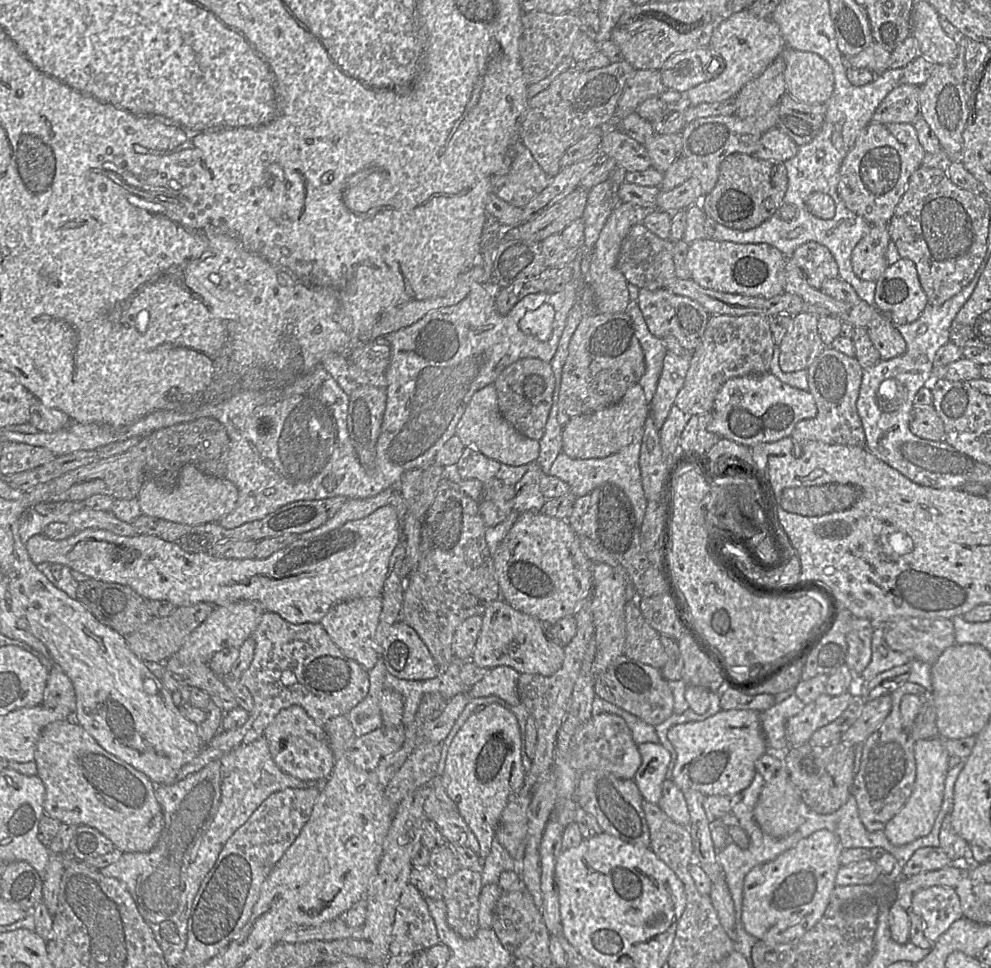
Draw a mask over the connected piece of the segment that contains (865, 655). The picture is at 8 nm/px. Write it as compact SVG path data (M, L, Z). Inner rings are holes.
M854 617L847 634L845 665L854 676L861 675L871 660L871 641L875 624L869 619Z

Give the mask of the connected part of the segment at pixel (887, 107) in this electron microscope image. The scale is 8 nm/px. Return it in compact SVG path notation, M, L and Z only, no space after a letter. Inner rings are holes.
M898 84L879 104L872 121L887 123L913 123L919 116L920 86Z

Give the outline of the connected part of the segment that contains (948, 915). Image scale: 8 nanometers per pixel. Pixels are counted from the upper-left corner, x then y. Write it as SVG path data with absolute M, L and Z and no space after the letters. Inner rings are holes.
M931 886L916 892L911 900L910 911L918 915L923 923L924 936L936 941L955 921L963 918L960 899L955 888Z

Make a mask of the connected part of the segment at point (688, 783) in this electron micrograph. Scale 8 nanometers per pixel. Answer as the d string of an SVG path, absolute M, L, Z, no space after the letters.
M721 710L702 721L679 723L667 732L676 757L673 762L670 779L683 792L695 790L705 796L733 795L748 788L756 775L756 762L767 752L767 744L761 728L759 711Z

